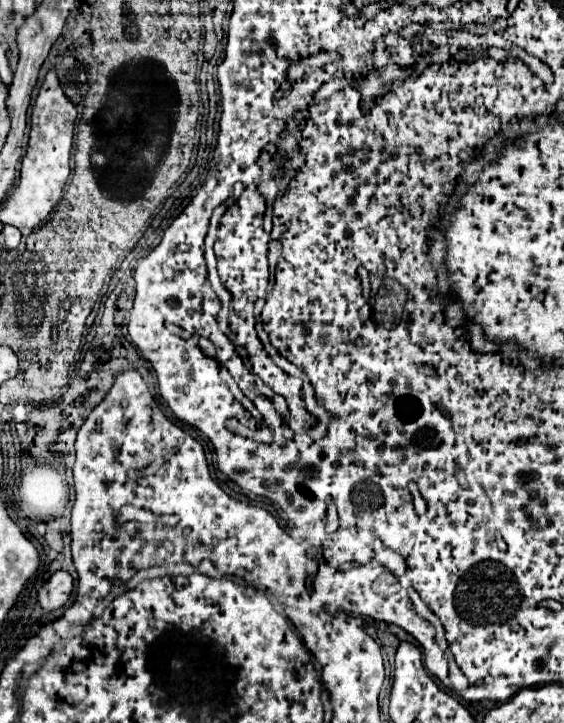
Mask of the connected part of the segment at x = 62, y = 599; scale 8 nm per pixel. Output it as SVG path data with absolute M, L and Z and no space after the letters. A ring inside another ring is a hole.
M57 571L49 577L49 581L39 589L39 605L45 611L61 609L73 591L73 579L67 571Z

